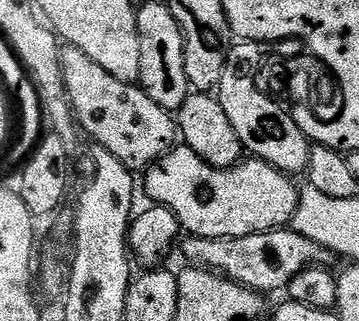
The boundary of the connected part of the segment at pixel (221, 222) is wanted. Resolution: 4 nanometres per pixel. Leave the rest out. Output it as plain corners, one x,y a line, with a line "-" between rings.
183,145
173,146
157,163
152,164
142,175
142,191
152,198
153,204
170,209
176,214
181,228
189,236
197,235
207,239
222,237
246,237
263,231
274,231
289,226
300,200
300,193
295,183
283,171
274,165
255,157
245,158
232,167
211,167
194,149

